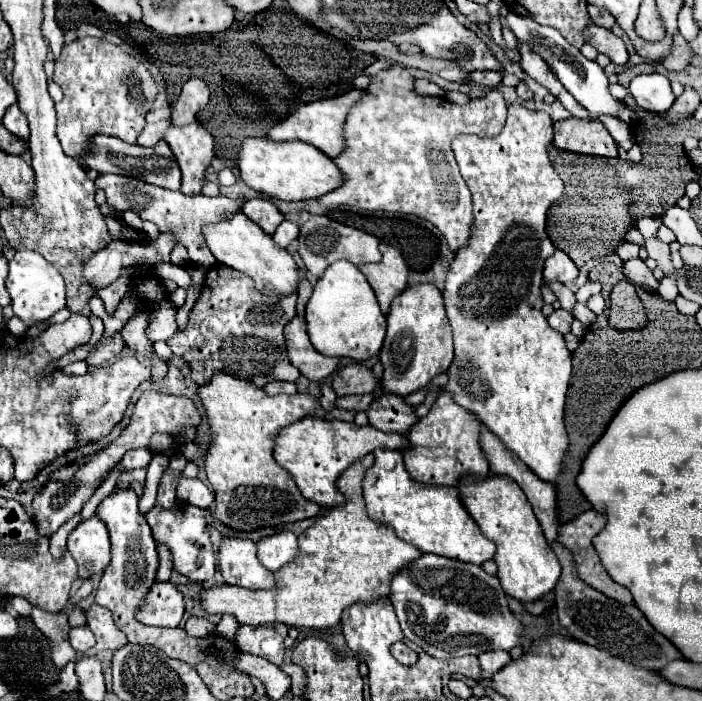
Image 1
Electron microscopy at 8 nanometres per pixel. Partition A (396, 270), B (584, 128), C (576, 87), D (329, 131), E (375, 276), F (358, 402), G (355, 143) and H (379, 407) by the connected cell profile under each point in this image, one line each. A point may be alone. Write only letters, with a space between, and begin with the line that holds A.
A E
B
C
D
F
G
H

